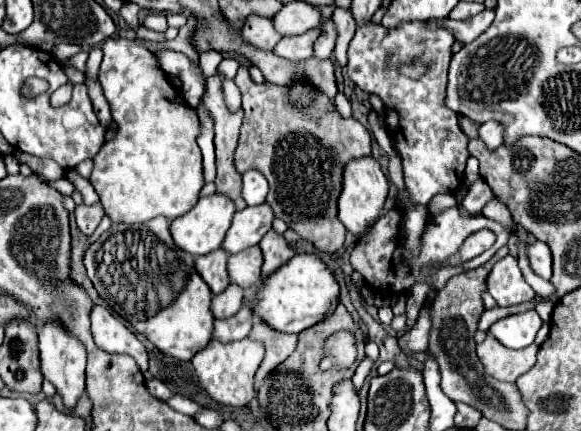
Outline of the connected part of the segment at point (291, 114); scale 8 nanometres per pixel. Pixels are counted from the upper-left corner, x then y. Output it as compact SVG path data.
M239 66L235 84L241 90L243 96L243 126L239 136L239 146L235 150L235 168L237 172L245 172L247 168L255 168L265 174L269 180L269 194L267 204L273 208L275 216L281 218L291 230L295 230L301 238L315 244L315 248L323 252L339 252L345 242L347 230L337 218L337 196L343 190L343 164L347 160L353 160L357 156L369 156L371 154L371 134L369 130L357 122L355 118L341 118L337 112L327 112L319 120L311 120L303 110L295 108L287 96L285 86L275 86L269 82L255 84L249 76L247 66Z

